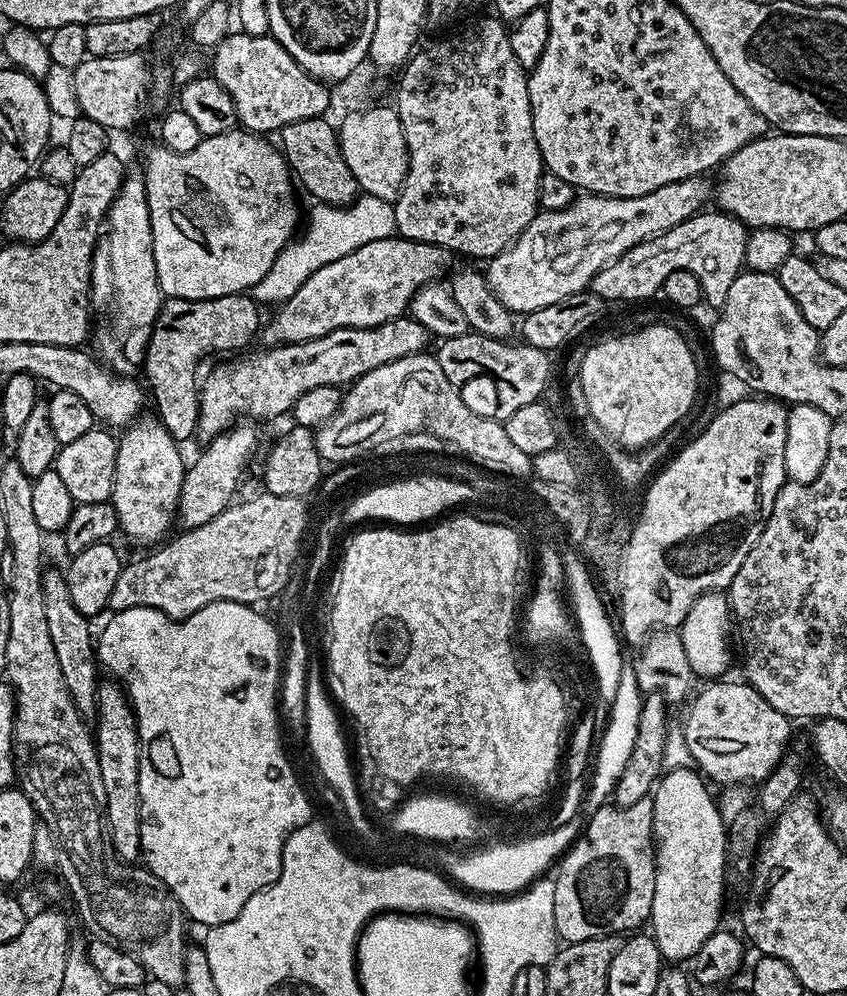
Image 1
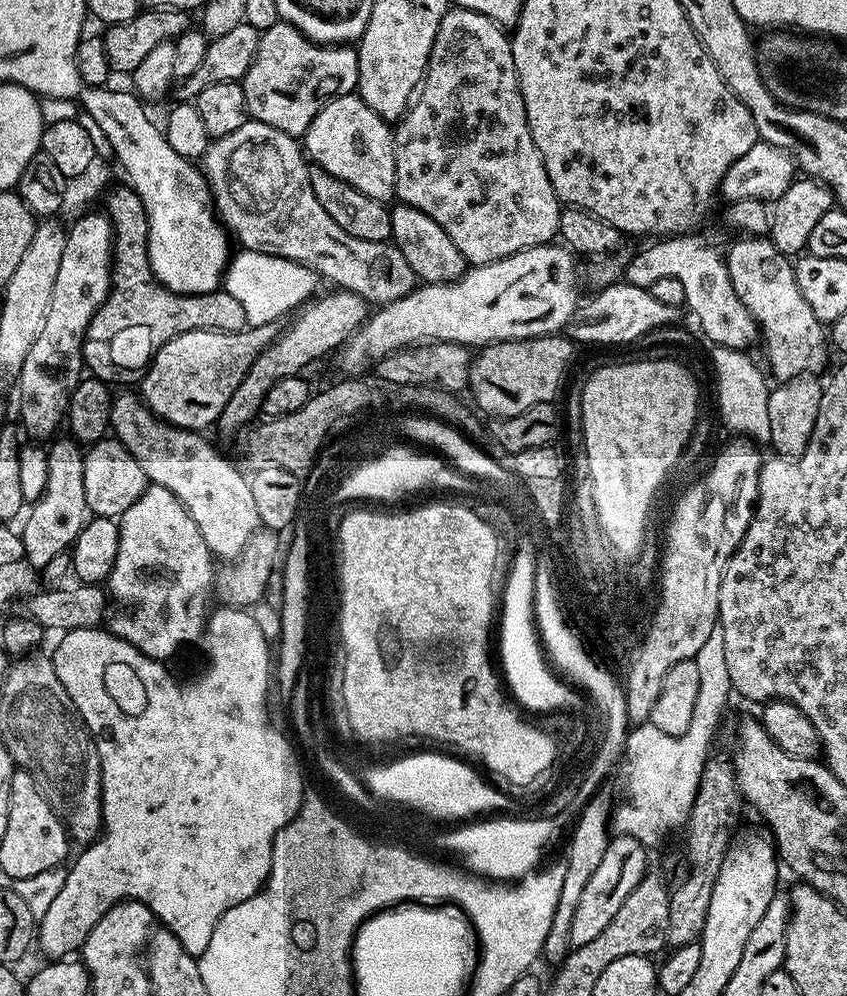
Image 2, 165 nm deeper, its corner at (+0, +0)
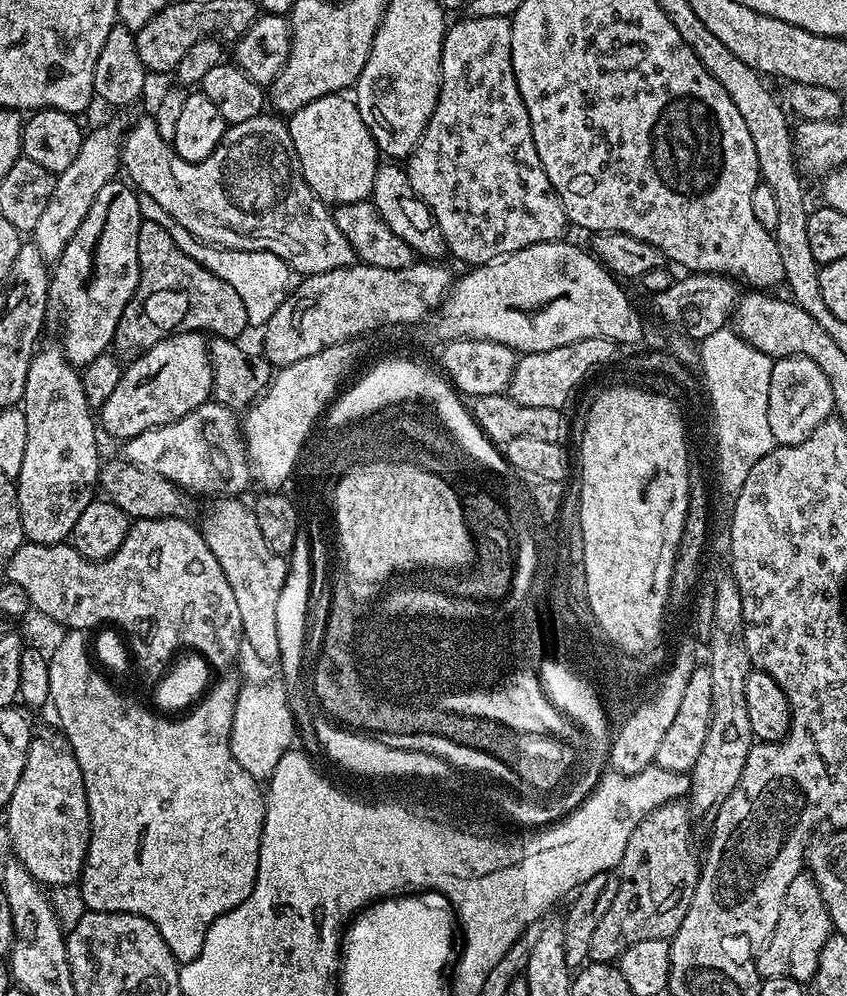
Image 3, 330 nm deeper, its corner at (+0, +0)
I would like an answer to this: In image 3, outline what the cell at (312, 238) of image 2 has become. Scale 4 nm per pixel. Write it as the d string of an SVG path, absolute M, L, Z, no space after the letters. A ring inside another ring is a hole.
M261 114L250 118L250 122L238 122L225 127L224 137L218 142L214 154L193 164L183 160L171 143L160 137L156 121L151 115L144 116L132 129L129 127L125 131L120 146L123 175L140 192L150 194L150 198L154 198L154 202L158 202L158 206L162 206L162 210L166 210L166 214L178 222L178 226L186 226L190 234L206 244L243 252L269 252L285 260L293 272L304 276L357 263L356 251L350 242L346 242L342 230L334 226L332 208L308 188L287 123L275 115L268 115Z

